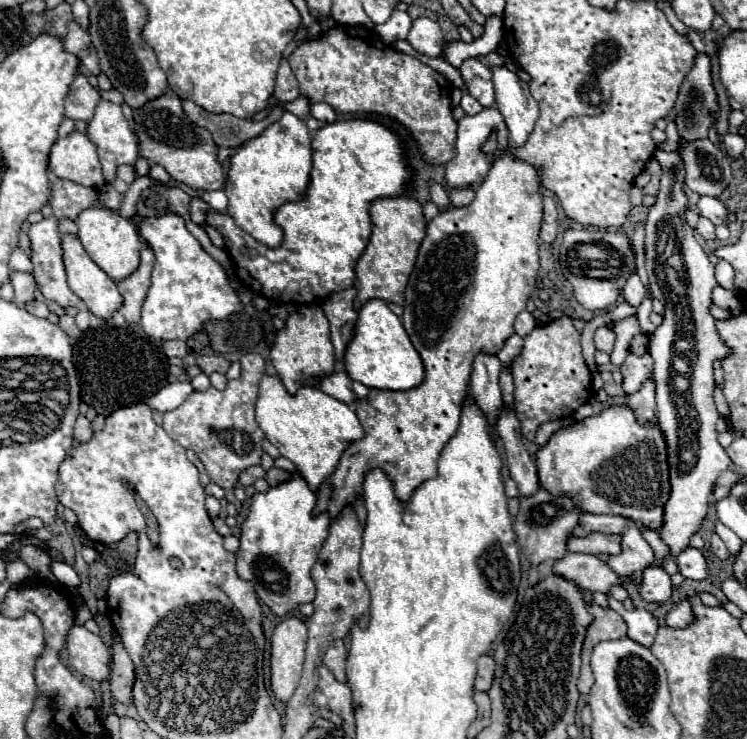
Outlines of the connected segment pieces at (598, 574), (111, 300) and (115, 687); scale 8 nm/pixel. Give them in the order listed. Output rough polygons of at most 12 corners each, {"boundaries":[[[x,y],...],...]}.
{"boundaries":[[[568,552],[554,574],[582,590],[610,592],[632,576],[590,554]],[[62,234],[68,286],[98,318],[118,310],[116,284]],[[112,632],[112,698],[132,700],[134,666]]]}

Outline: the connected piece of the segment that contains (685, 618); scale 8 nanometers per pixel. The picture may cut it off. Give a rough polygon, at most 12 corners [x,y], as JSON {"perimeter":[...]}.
{"perimeter":[[682,600],[668,612],[666,624],[684,628],[692,622],[692,608]]}

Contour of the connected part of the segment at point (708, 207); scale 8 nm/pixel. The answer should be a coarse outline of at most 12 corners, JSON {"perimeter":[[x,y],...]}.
{"perimeter":[[700,196],[698,208],[716,226],[728,224],[718,198]]}

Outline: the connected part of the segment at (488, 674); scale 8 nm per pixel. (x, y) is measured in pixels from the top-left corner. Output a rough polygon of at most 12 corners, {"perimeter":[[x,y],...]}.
{"perimeter":[[478,658],[474,690],[488,690],[494,676],[494,658]]}

